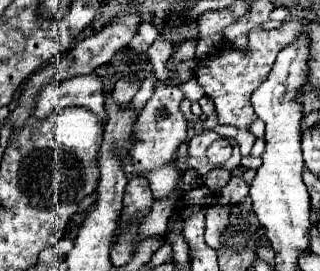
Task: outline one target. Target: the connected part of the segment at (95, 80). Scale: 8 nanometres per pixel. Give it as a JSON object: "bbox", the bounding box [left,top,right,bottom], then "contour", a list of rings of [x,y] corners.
{"bbox":[33,74,107,122],"contour":[[[97,74],[77,76],[59,84],[47,86],[35,104],[33,116],[47,118],[51,112],[61,110],[65,106],[83,106],[95,112],[103,122],[107,122],[107,114],[103,108],[103,82]]]}

